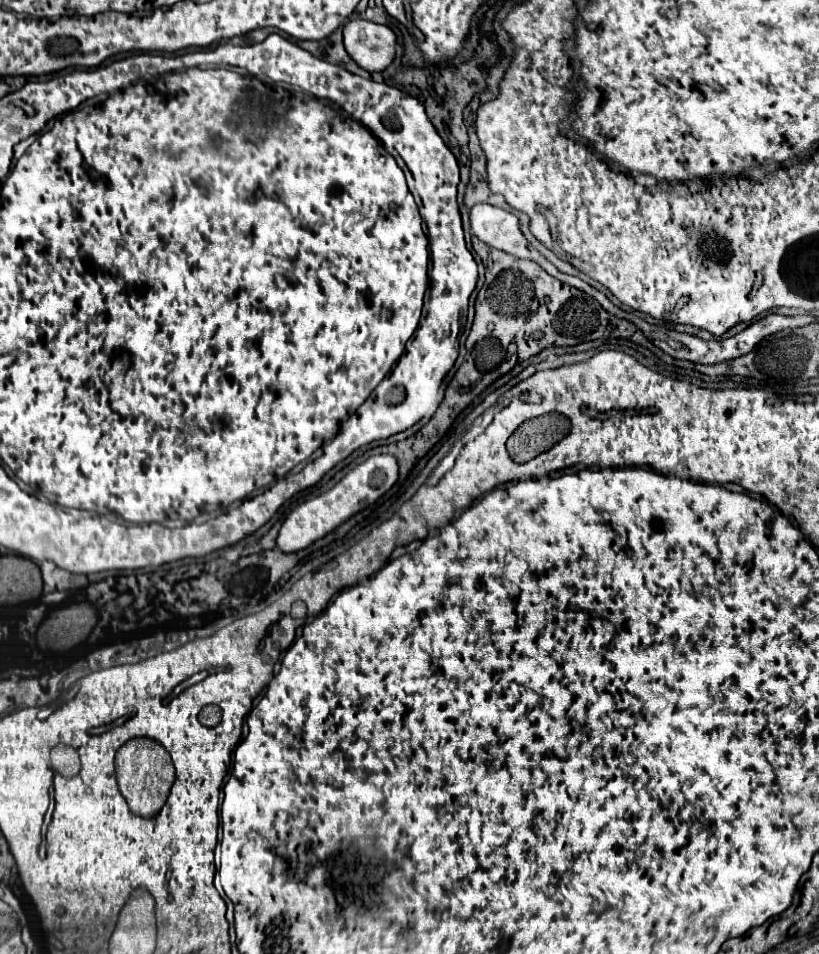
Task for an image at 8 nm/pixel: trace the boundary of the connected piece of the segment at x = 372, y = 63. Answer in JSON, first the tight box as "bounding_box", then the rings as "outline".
{"bounding_box":[343,20,397,72],"outline":[[[351,20],[343,28],[343,40],[349,56],[369,72],[385,70],[395,58],[397,38],[387,26],[369,20]]]}

